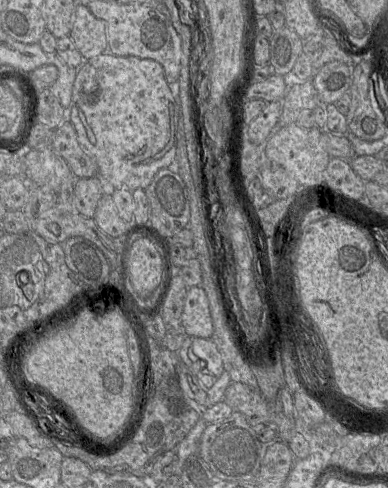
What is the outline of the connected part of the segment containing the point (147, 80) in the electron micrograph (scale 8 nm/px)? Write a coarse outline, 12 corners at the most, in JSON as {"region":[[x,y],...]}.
{"region":[[108,51],[77,69],[66,120],[105,195],[176,156],[174,87]]}

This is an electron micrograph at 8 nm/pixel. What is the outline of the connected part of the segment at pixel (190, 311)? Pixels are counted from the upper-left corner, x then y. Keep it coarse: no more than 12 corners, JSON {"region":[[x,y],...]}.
{"region":[[188,289],[181,323],[189,336],[211,338],[206,292]]}

